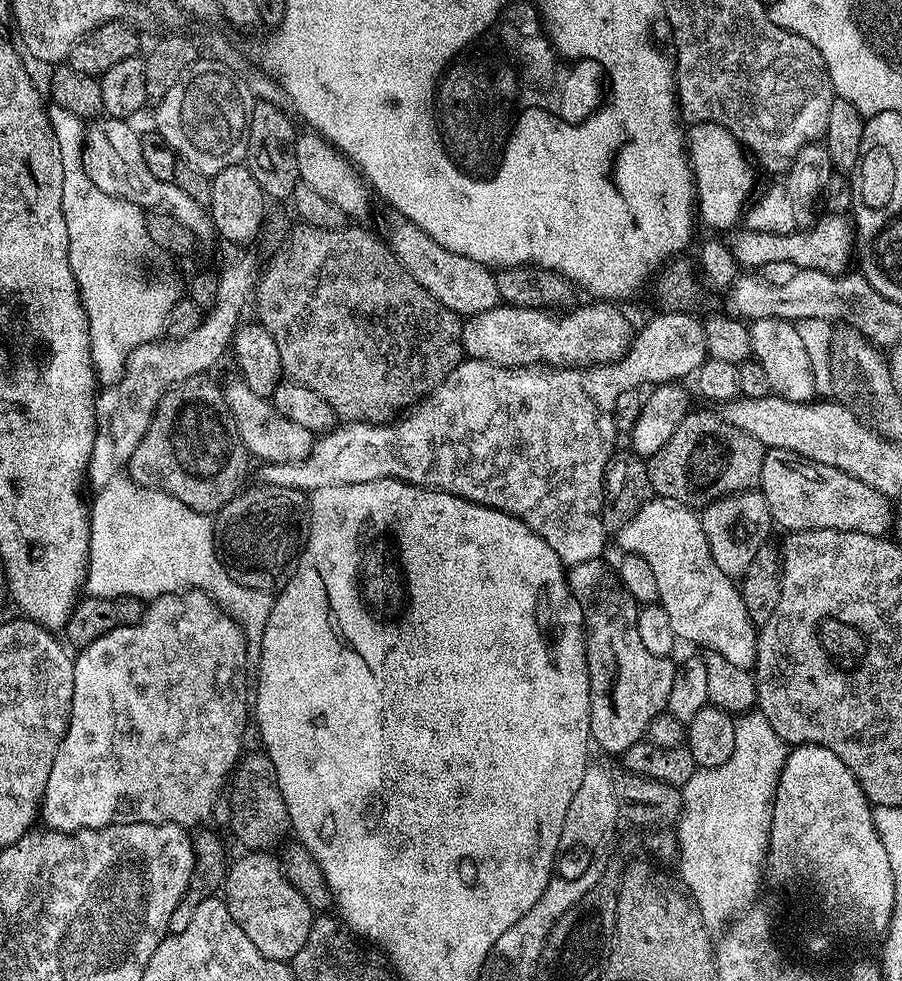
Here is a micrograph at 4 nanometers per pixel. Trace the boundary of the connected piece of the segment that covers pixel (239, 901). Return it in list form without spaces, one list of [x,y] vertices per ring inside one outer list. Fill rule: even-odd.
[[[248,850],[231,861],[228,877],[224,880],[222,899],[227,904],[234,922],[246,930],[246,938],[258,946],[266,958],[291,962],[294,954],[302,950],[306,934],[314,919],[311,906],[290,886],[280,868],[279,859],[268,850]]]

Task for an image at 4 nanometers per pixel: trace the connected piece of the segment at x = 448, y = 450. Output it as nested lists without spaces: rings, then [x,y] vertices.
[[[667,310],[659,313],[644,329],[635,333],[632,347],[620,360],[612,364],[598,364],[591,368],[549,368],[547,366],[533,366],[530,368],[503,368],[497,364],[491,364],[488,360],[474,360],[465,358],[449,376],[439,384],[438,387],[428,396],[424,397],[419,404],[415,405],[407,414],[386,424],[354,424],[345,423],[337,426],[330,432],[325,432],[317,439],[312,453],[302,462],[293,464],[269,464],[265,463],[260,472],[260,480],[265,484],[282,486],[283,488],[297,488],[300,492],[307,493],[314,488],[322,486],[357,484],[358,482],[370,482],[371,480],[405,480],[407,484],[417,484],[419,488],[435,488],[437,492],[449,492],[455,496],[460,496],[463,500],[469,500],[475,504],[481,504],[487,508],[497,508],[499,512],[508,512],[511,516],[517,516],[558,558],[565,566],[599,560],[605,554],[604,523],[600,508],[604,505],[604,472],[608,469],[608,462],[614,455],[617,447],[617,433],[610,430],[613,423],[612,411],[614,402],[618,402],[618,394],[623,394],[625,390],[640,388],[644,383],[648,386],[655,386],[665,382],[680,382],[685,378],[691,377],[699,372],[700,368],[709,359],[708,340],[704,336],[703,323],[691,312],[669,312]]]

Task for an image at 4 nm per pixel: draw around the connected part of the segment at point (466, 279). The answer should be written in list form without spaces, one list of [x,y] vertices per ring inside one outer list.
[[[400,222],[392,232],[390,239],[392,252],[404,267],[434,299],[442,302],[461,318],[477,316],[486,310],[497,307],[501,303],[493,269],[482,262],[474,262],[474,258],[466,258],[462,254],[454,254],[454,250],[446,250],[430,234],[426,234],[416,224]]]

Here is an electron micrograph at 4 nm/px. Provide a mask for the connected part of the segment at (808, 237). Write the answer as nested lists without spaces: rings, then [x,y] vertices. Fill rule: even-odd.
[[[844,214],[821,215],[807,230],[794,232],[748,231],[752,232],[742,233],[737,238],[736,244],[731,245],[732,253],[736,255],[737,264],[744,270],[762,270],[770,262],[790,262],[798,270],[802,268],[822,270],[822,274],[843,276],[854,264],[856,229],[853,221]]]

